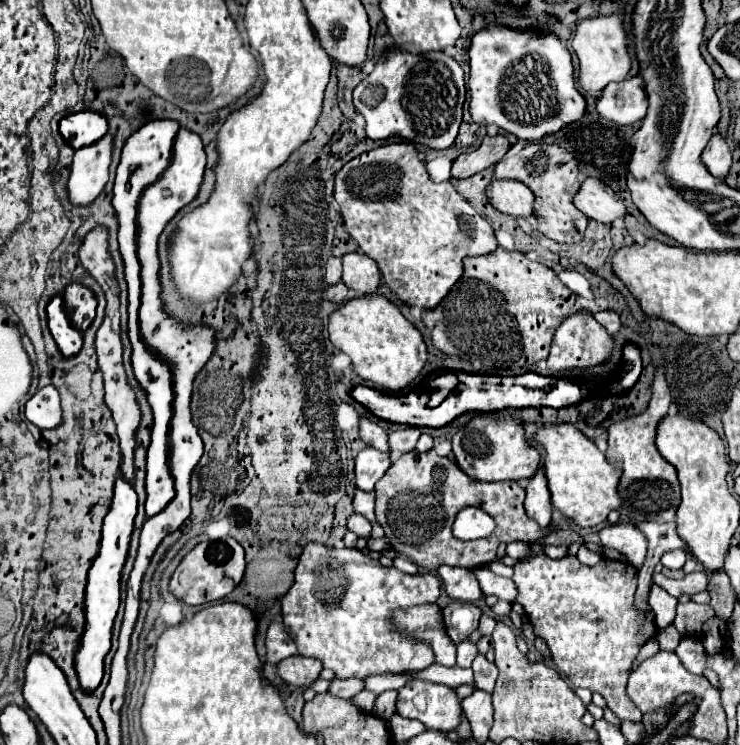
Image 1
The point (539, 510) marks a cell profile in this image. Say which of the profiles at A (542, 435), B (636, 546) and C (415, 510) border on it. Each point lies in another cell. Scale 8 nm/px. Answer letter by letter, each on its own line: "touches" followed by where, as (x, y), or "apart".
A: touches (547, 487)
B: apart
C: touches (526, 512)

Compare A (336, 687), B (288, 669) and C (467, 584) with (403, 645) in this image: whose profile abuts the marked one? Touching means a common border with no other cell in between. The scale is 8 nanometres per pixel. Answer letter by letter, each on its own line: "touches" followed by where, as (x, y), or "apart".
A: touches (348, 678)
B: touches (312, 657)
C: touches (439, 580)

